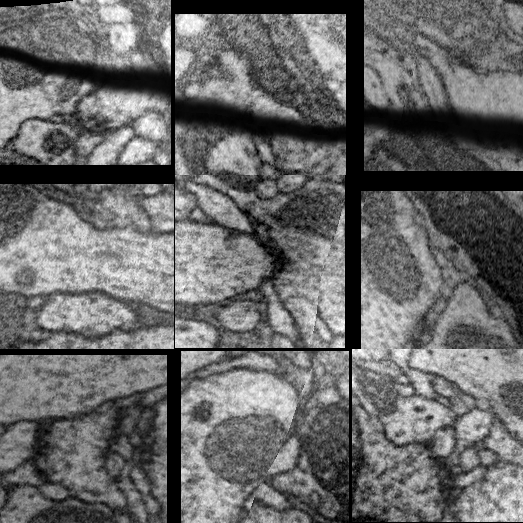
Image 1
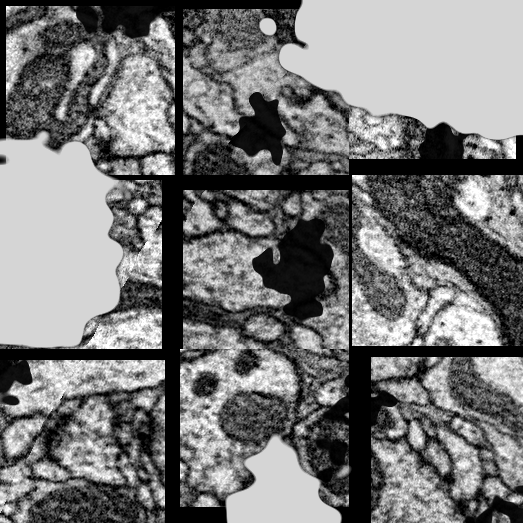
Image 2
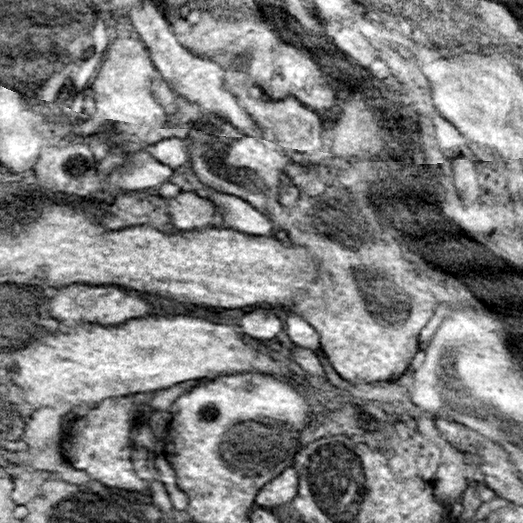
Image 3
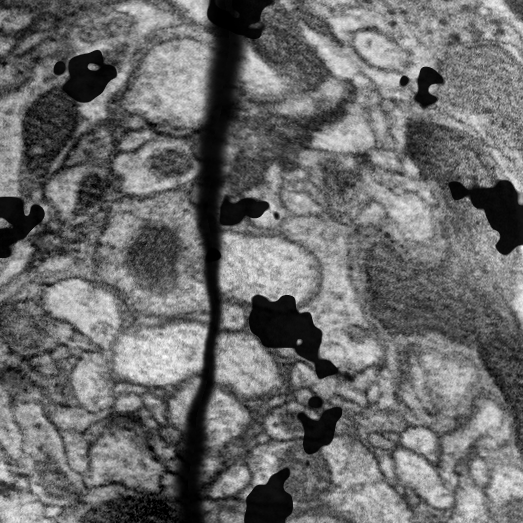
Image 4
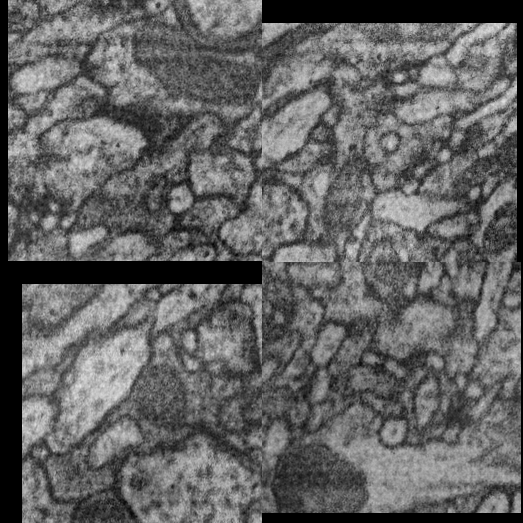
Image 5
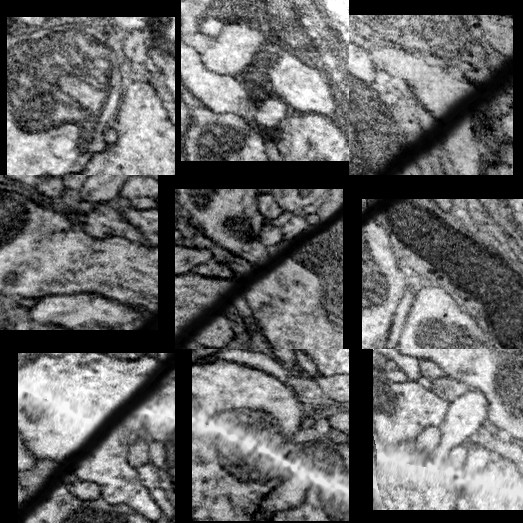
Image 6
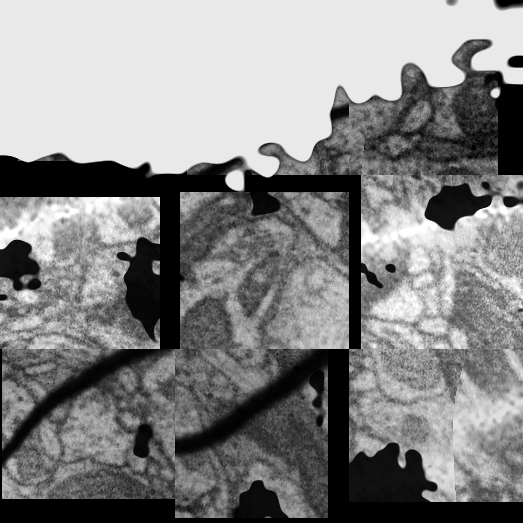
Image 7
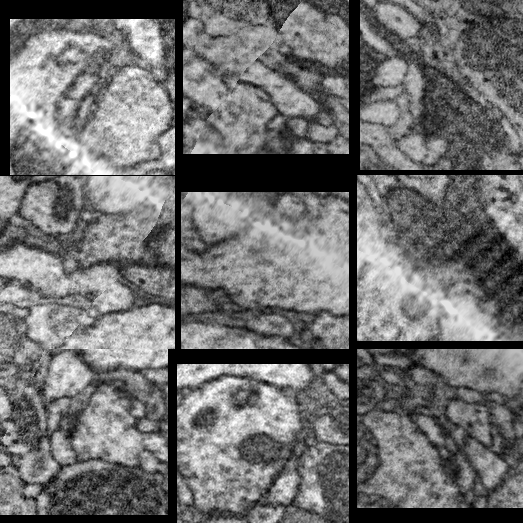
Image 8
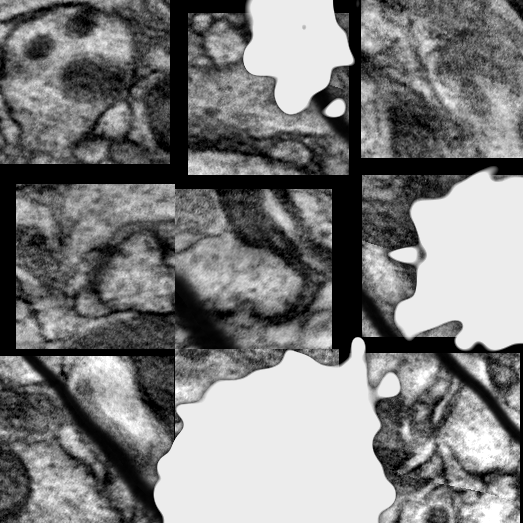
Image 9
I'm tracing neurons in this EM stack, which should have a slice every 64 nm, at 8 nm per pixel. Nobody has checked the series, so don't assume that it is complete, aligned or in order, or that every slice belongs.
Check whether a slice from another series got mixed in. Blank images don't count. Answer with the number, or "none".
5

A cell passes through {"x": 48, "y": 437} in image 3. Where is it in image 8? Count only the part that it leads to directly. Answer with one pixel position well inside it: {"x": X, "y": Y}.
{"x": 70, "y": 373}

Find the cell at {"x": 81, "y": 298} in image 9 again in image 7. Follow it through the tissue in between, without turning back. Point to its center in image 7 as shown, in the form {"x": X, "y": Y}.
{"x": 49, "y": 432}

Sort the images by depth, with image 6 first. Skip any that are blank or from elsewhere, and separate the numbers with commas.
6, 1, 3, 2, 9, 8, 7, 4

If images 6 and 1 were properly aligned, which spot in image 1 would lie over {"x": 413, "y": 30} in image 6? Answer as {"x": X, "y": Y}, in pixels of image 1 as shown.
{"x": 436, "y": 21}

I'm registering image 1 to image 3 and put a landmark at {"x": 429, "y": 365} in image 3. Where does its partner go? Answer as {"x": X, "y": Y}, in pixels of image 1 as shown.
{"x": 436, "y": 348}

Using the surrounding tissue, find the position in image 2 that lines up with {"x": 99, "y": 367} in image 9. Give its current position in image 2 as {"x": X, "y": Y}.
{"x": 458, "y": 325}

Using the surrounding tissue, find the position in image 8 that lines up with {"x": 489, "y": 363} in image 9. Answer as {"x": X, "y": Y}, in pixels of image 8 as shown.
{"x": 162, "y": 35}

